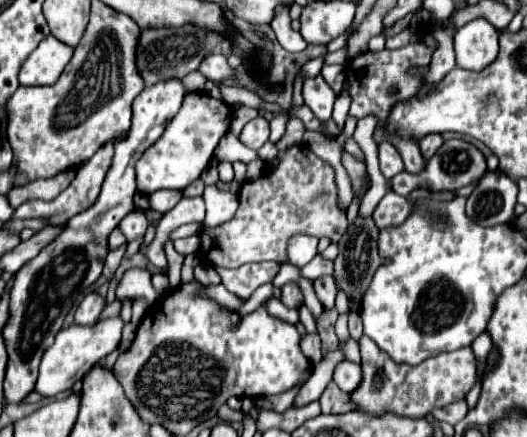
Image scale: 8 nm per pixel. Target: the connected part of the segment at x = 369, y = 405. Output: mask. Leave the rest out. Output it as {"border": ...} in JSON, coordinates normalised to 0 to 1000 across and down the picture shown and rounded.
{"border":[[[687,767],[679,785],[687,812],[687,872],[664,899],[664,918],[676,927],[679,941],[702,945],[710,954],[721,954],[729,945],[748,945],[755,954],[774,954],[774,959],[808,959],[824,936],[880,913],[888,895],[903,881],[903,872],[915,867],[907,858],[903,812],[896,794],[877,794],[854,808],[831,808],[801,826],[797,835],[778,840],[744,826],[740,812],[721,803],[698,767]]]}

